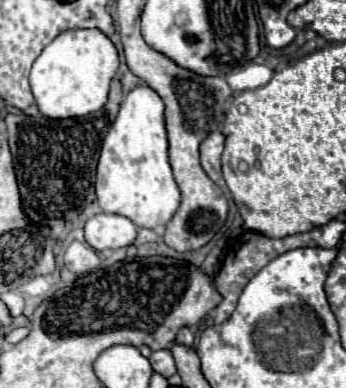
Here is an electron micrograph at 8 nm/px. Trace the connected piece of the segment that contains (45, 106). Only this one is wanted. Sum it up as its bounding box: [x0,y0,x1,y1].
[30,29,118,119]

